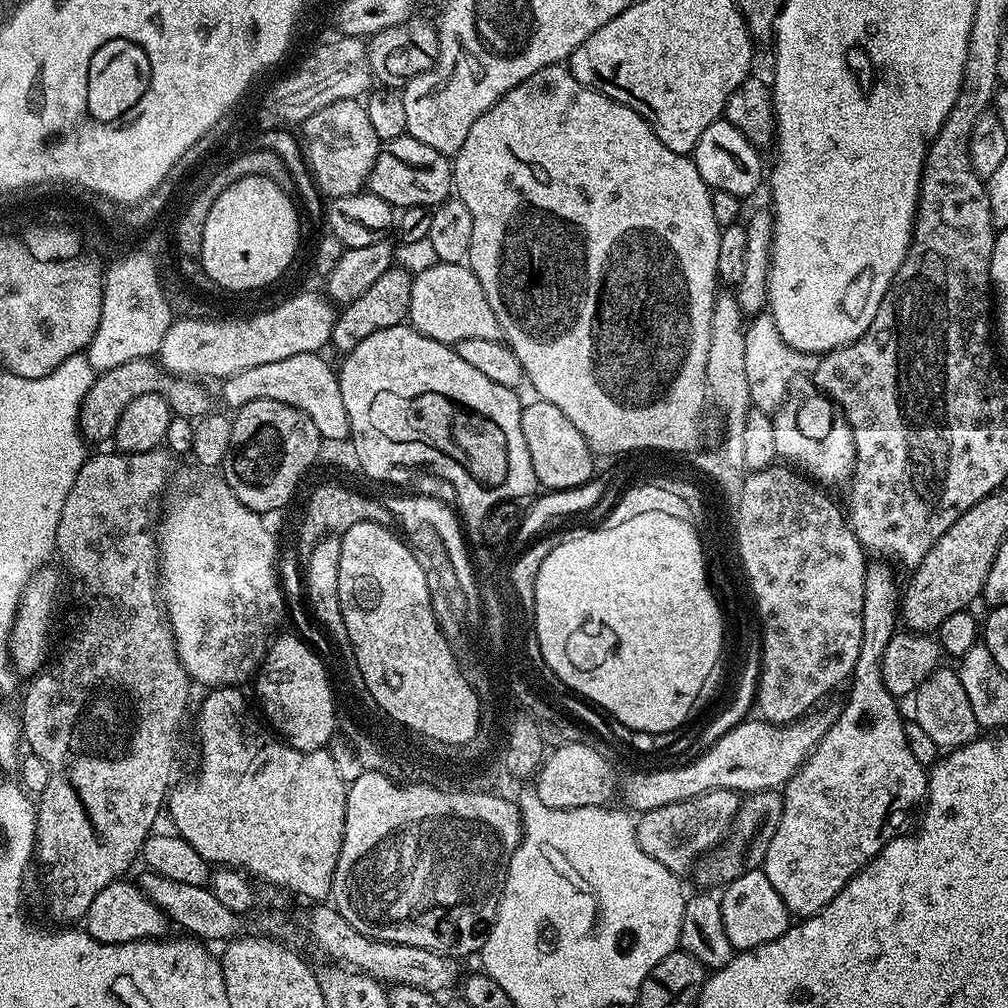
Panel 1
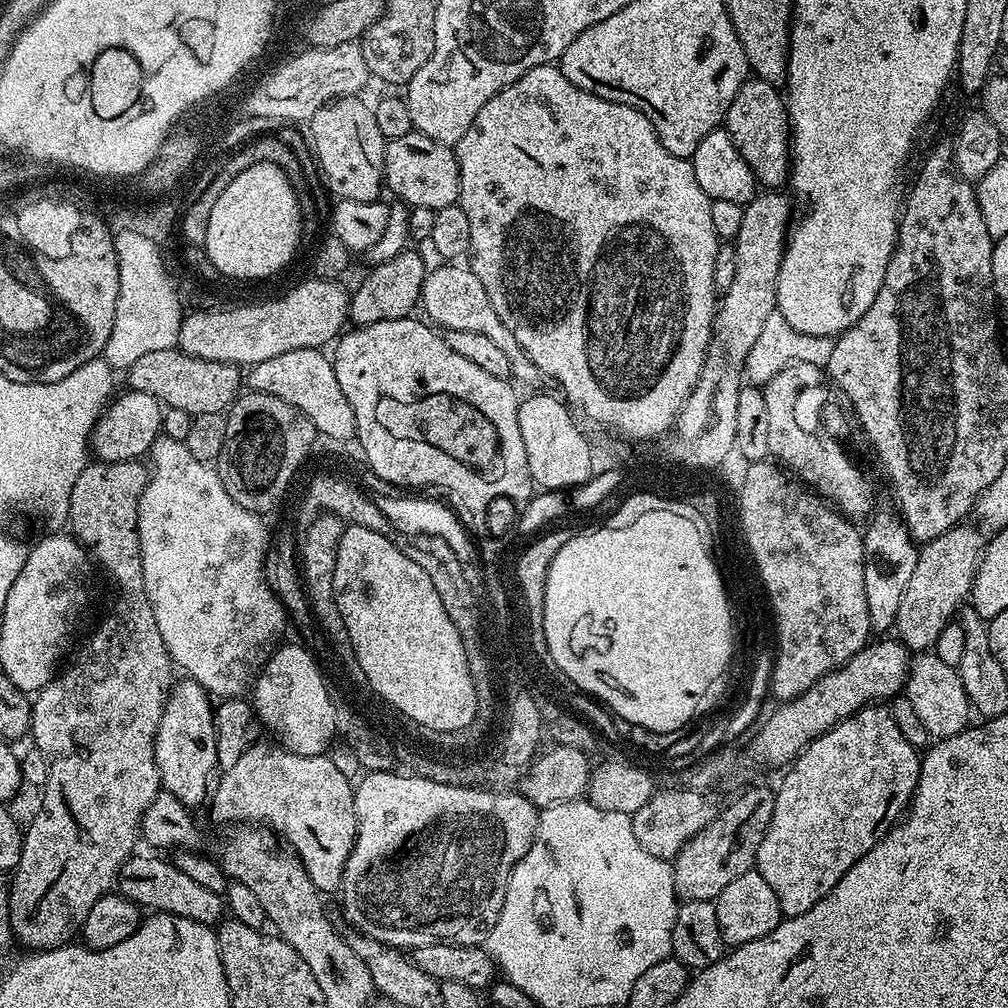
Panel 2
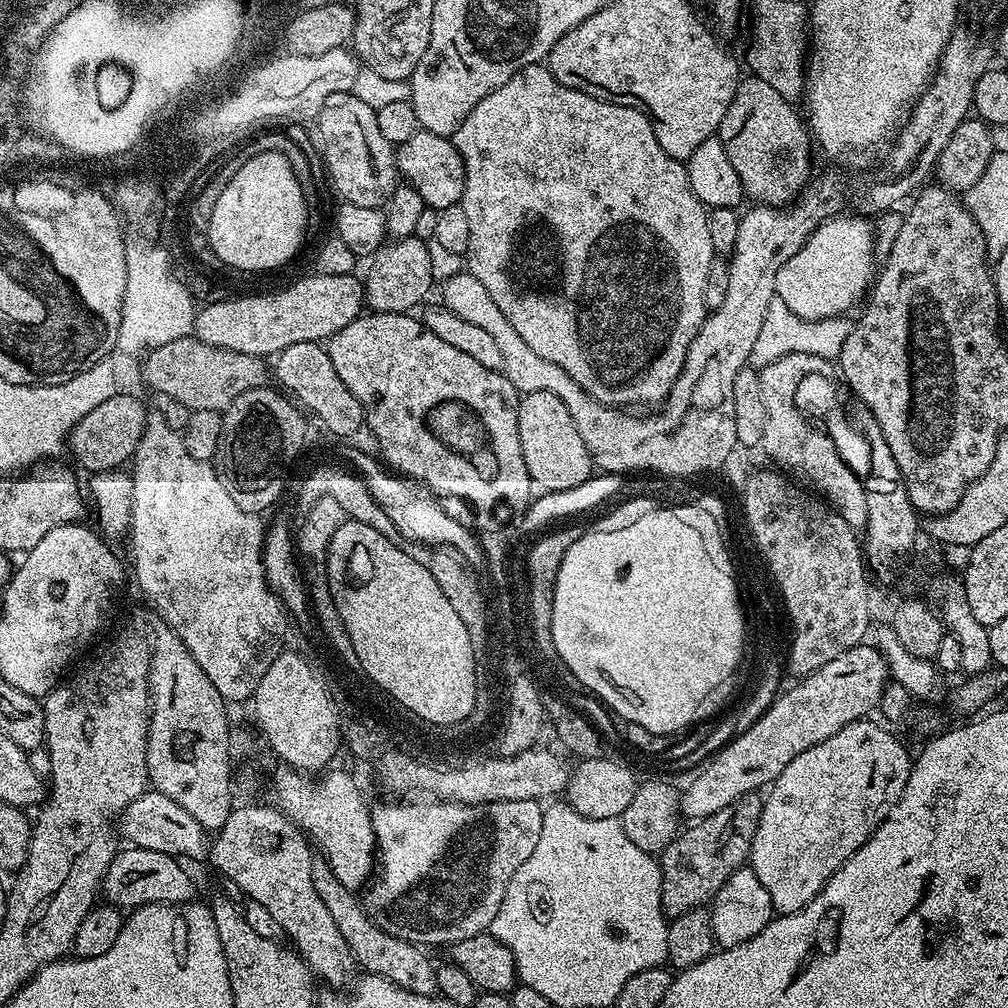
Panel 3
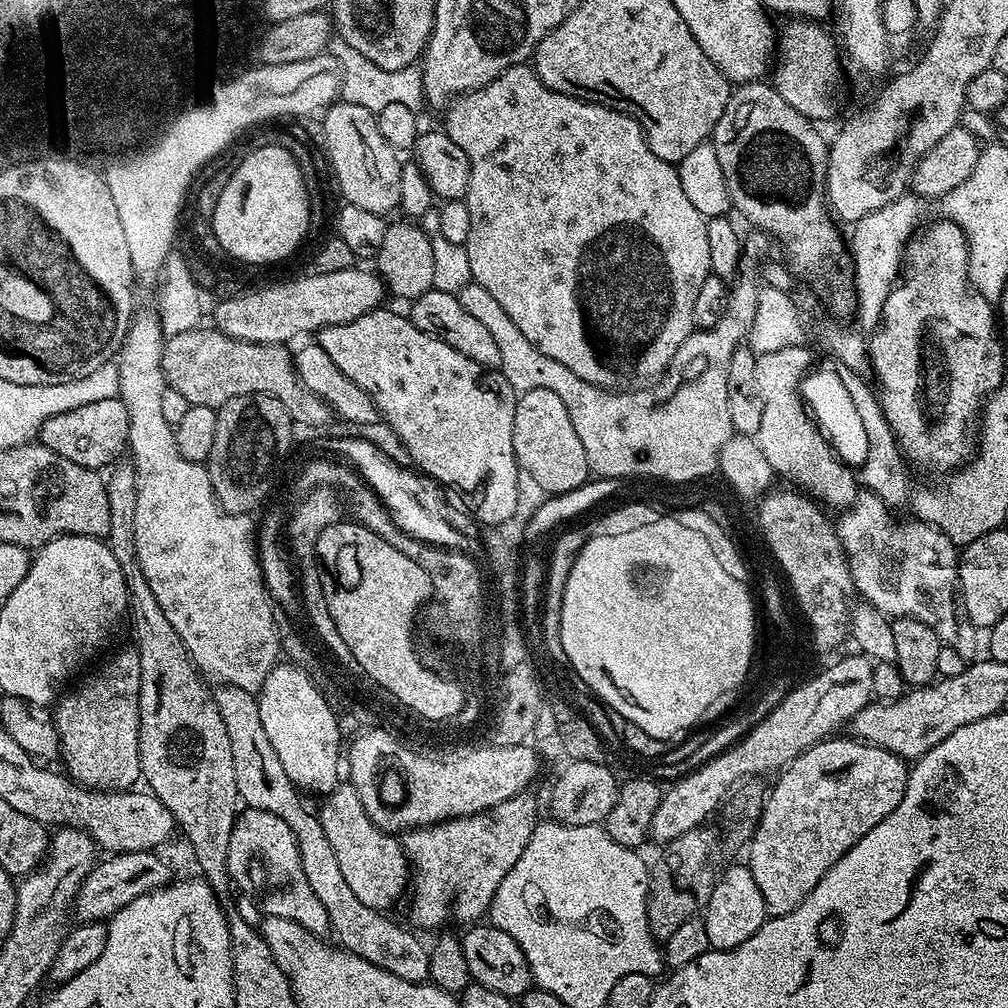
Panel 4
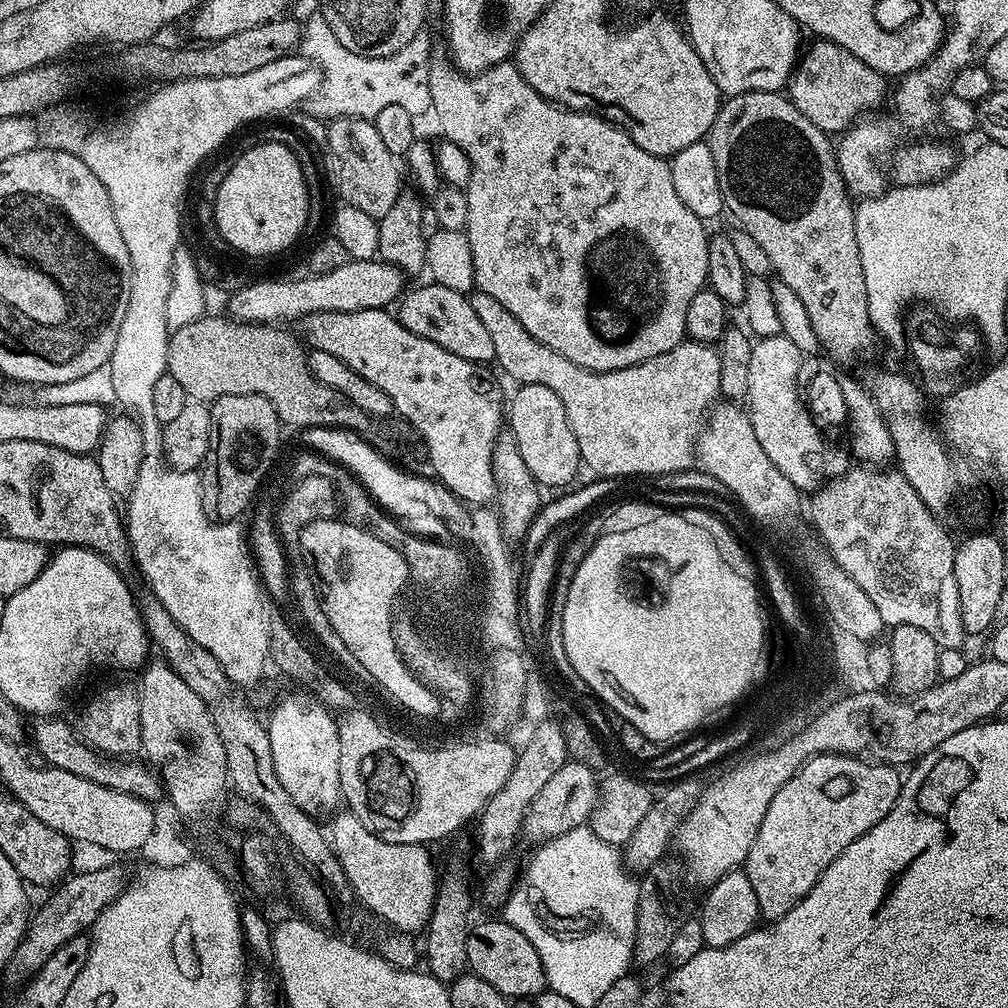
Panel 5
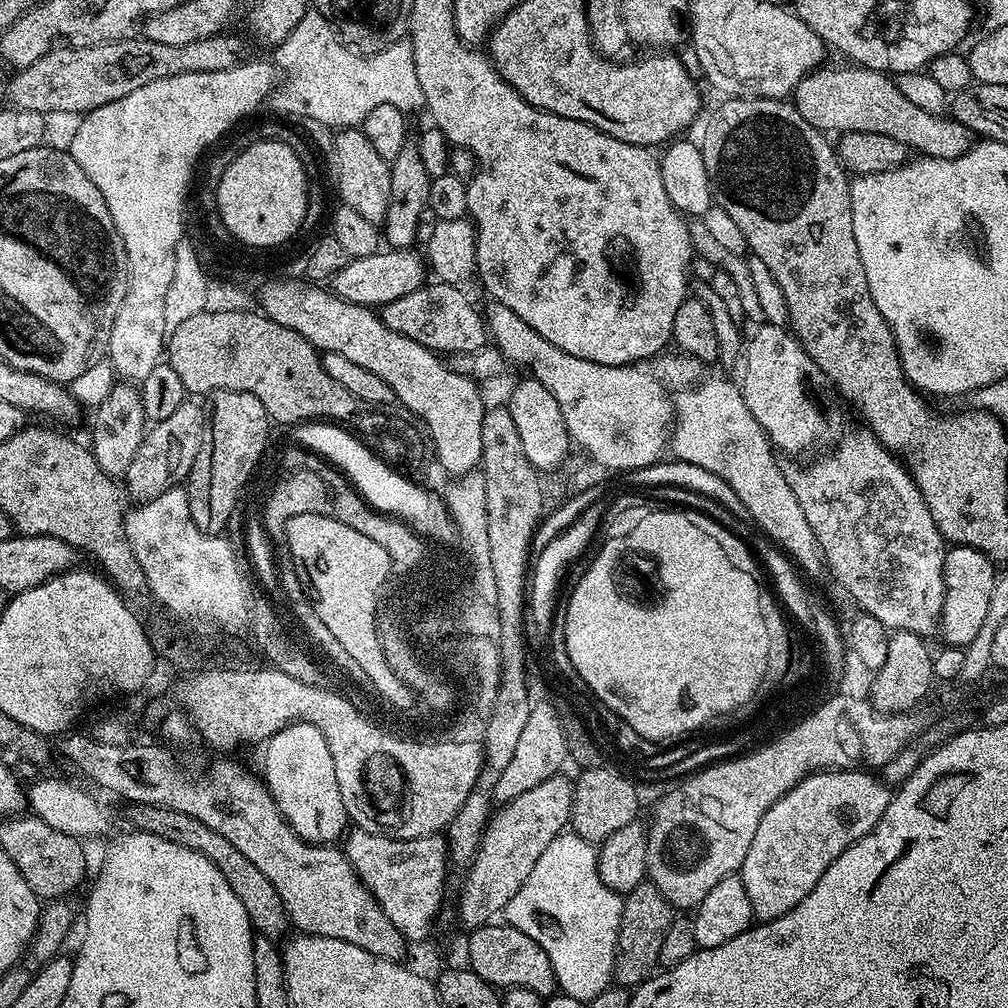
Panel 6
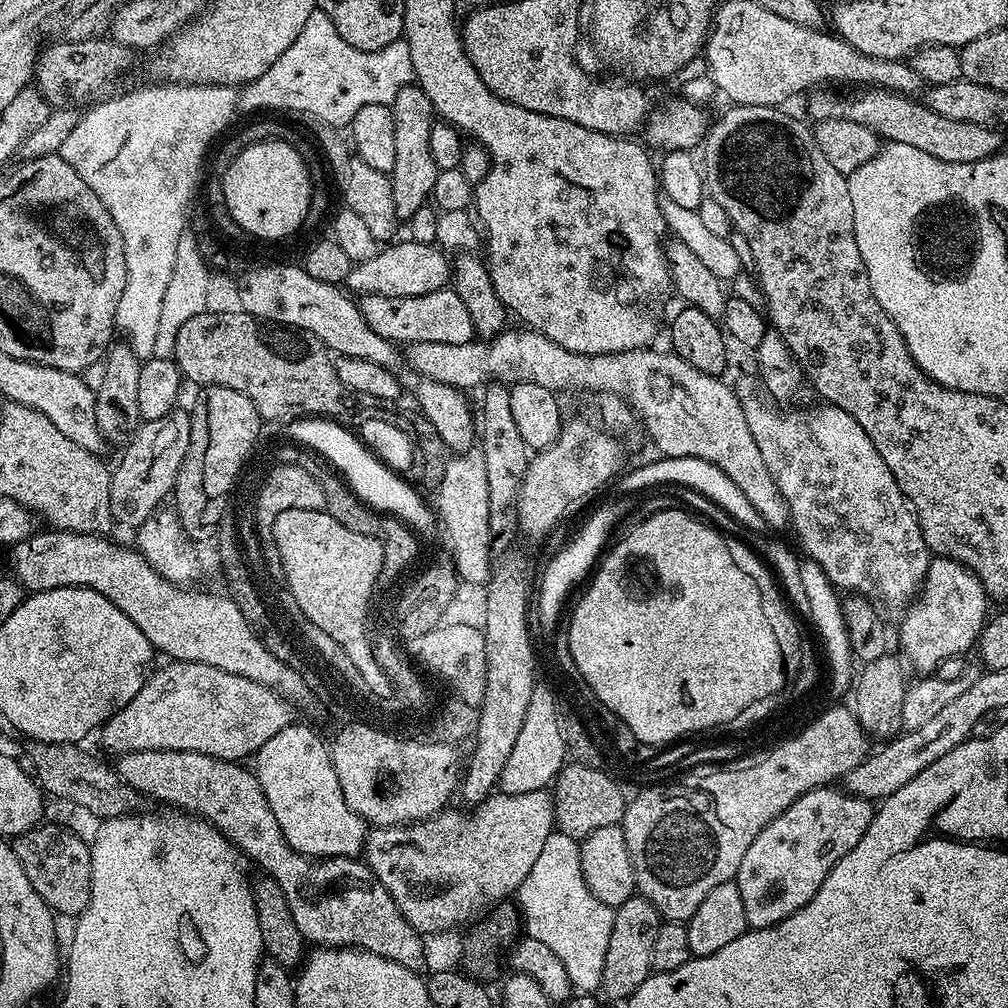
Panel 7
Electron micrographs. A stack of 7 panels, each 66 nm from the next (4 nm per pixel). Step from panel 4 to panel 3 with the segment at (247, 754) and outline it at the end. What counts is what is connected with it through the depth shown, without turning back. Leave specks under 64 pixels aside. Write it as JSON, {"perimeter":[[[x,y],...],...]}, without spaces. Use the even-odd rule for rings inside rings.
{"perimeter":[[[323,858],[313,859],[312,877],[314,878],[314,890],[318,890],[318,898],[322,898],[322,903],[326,906],[326,910],[330,910],[330,914],[334,918],[334,923],[338,926],[338,931],[342,933],[342,938],[346,938],[346,946],[350,946],[357,965],[367,975],[386,978],[390,982],[394,982],[394,986],[402,986],[402,990],[410,990],[410,994],[422,994],[423,996],[437,995],[437,965],[435,963],[432,964],[431,958],[424,953],[427,951],[421,945],[412,944],[410,941],[398,938],[394,934],[386,934],[386,930],[379,928],[368,917],[368,911],[365,910],[361,897],[357,893],[350,891],[346,886],[342,886],[342,882],[338,882],[338,878],[334,878],[330,866]]]}

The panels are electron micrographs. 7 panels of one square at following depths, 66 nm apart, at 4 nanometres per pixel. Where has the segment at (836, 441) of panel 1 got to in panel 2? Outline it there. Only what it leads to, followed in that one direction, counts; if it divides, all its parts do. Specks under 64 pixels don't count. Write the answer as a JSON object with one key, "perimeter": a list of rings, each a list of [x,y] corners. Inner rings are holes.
{"perimeter":[[[804,361],[791,362],[763,385],[769,419],[769,455],[801,483],[834,505],[841,515],[851,520],[865,519],[871,513],[870,496],[866,482],[853,460],[834,439],[824,439],[819,433],[805,432],[795,421],[794,398],[808,387],[821,385],[825,378],[826,372],[821,366]]]}

